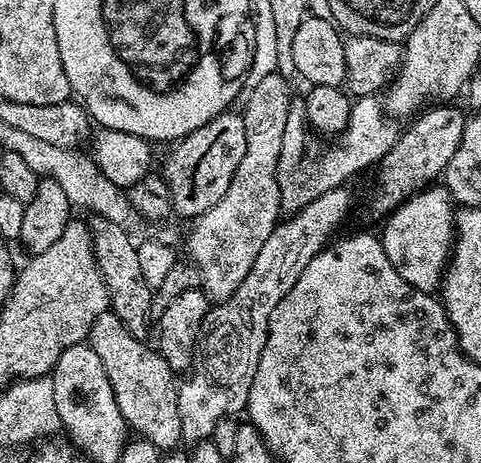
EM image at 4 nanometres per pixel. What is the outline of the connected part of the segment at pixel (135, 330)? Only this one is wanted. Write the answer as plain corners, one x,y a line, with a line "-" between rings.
91,216
88,221
90,238
94,241
94,258
98,269
102,272
104,283
108,287
110,309
132,331
132,335
145,338
146,328
151,328
152,314
150,304
154,298
151,287
144,283
144,275
140,272
140,257
135,238
130,238
126,225
117,225
104,217

